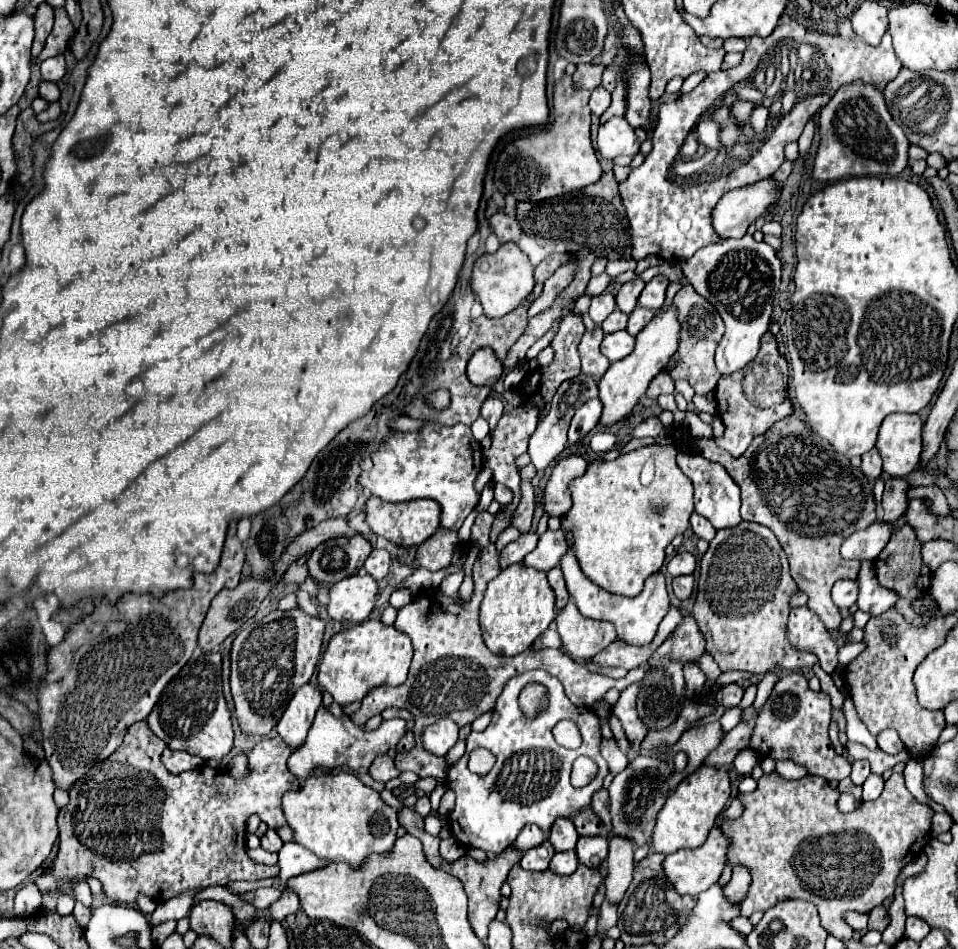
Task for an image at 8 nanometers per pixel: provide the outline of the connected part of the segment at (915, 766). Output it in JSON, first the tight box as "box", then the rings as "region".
{"box":[903,760,927,805],"region":[[[911,760],[903,772],[905,784],[910,793],[924,805],[927,805],[926,794],[923,790],[923,766],[919,760]]]}

